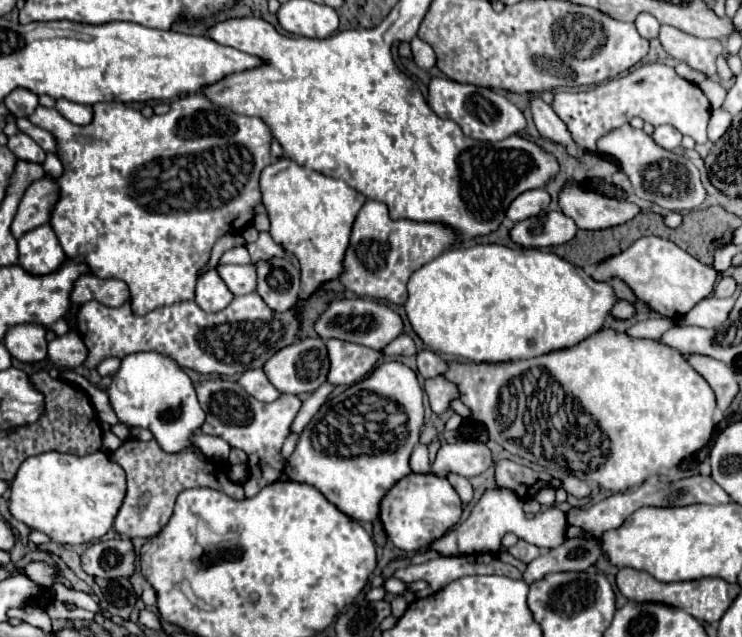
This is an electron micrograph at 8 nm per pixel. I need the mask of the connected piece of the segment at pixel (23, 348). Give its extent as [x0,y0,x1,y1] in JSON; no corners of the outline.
[3,324,47,362]

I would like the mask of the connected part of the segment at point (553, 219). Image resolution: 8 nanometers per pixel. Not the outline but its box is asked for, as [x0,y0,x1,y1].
[509,212,577,248]

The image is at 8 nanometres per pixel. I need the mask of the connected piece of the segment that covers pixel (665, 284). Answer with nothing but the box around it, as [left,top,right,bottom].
[591,236,717,320]

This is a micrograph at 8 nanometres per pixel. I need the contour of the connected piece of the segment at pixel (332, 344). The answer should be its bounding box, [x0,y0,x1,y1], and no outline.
[327,340,381,386]

